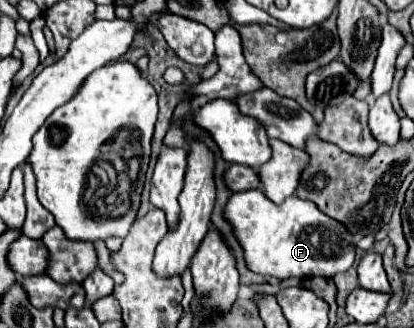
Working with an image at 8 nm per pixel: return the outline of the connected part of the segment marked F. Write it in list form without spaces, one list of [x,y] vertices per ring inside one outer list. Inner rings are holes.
[[[259,188],[235,192],[225,206],[225,214],[245,250],[249,270],[257,274],[275,278],[333,278],[339,272],[347,272],[355,262],[355,242],[347,226],[327,218],[313,202],[297,196],[275,204]]]

